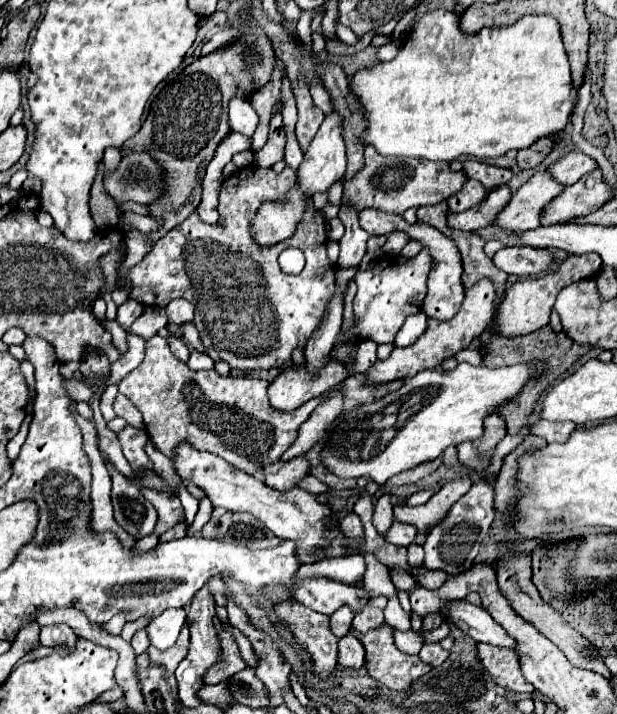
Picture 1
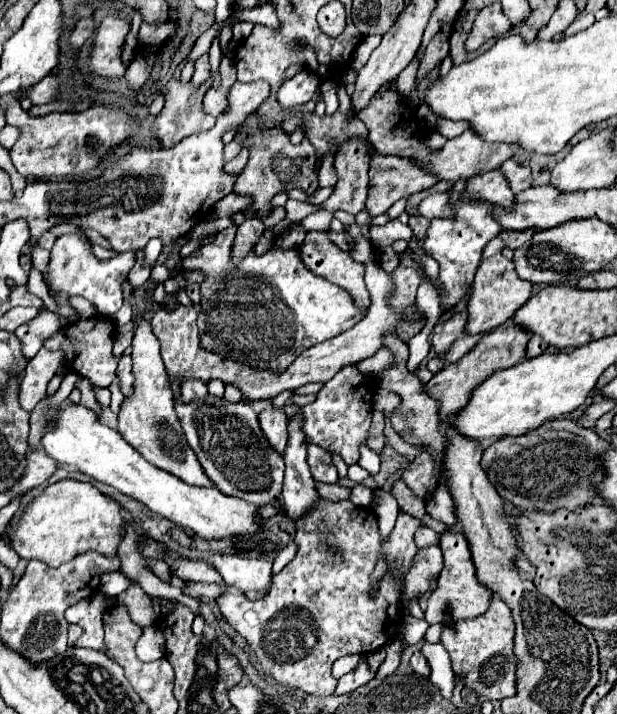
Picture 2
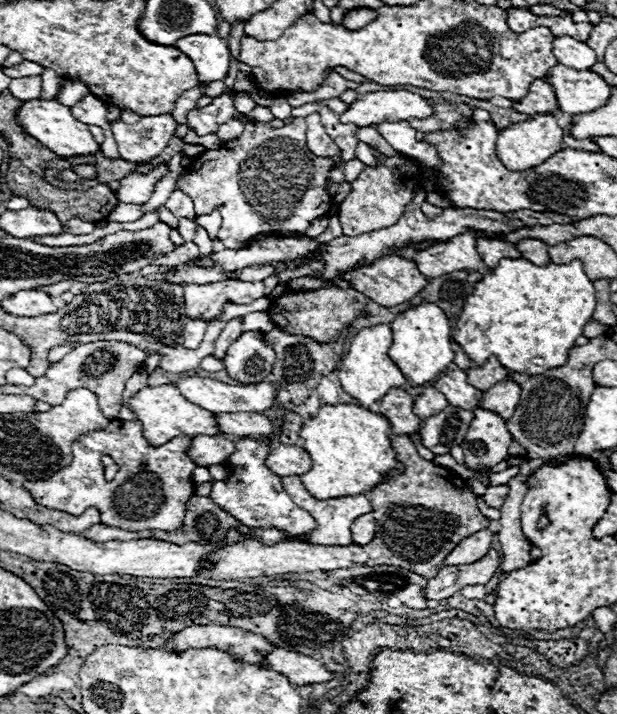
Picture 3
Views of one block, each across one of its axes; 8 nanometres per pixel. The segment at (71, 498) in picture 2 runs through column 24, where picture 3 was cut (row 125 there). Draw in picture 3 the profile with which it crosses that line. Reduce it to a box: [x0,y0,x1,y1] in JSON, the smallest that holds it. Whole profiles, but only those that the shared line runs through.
[496,114,562,170]

